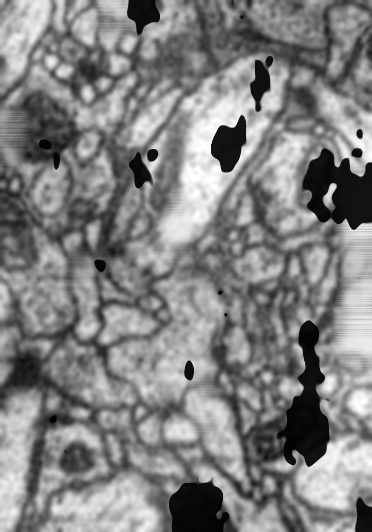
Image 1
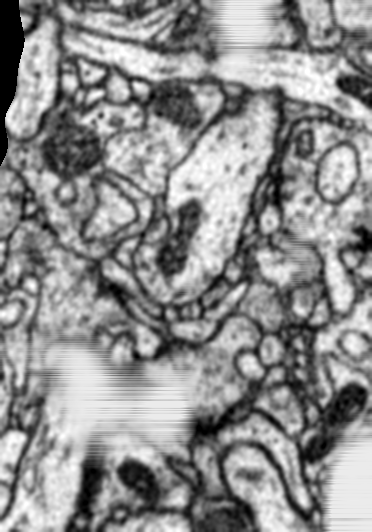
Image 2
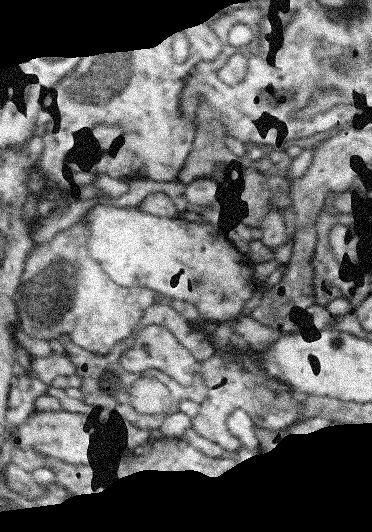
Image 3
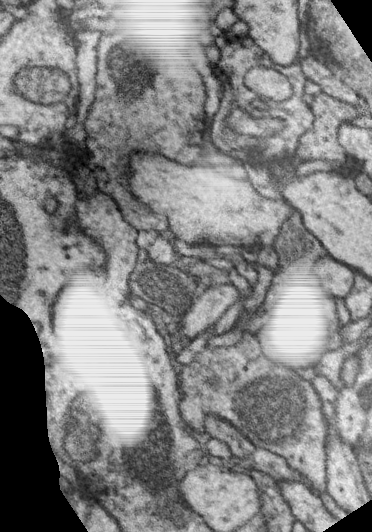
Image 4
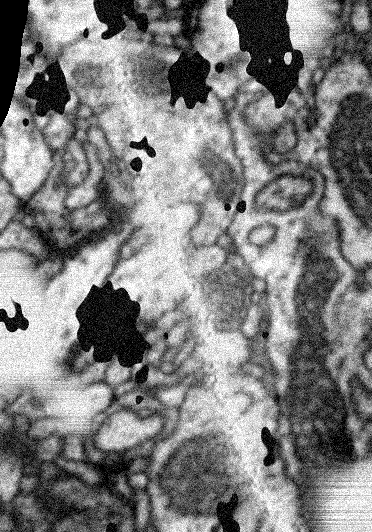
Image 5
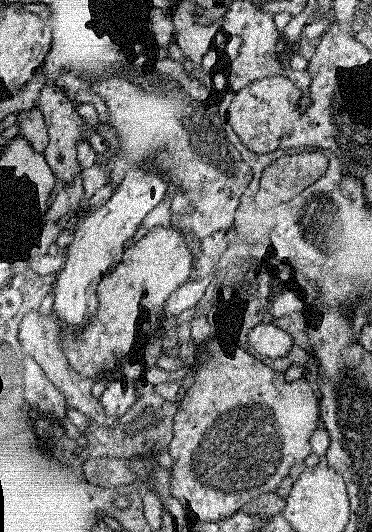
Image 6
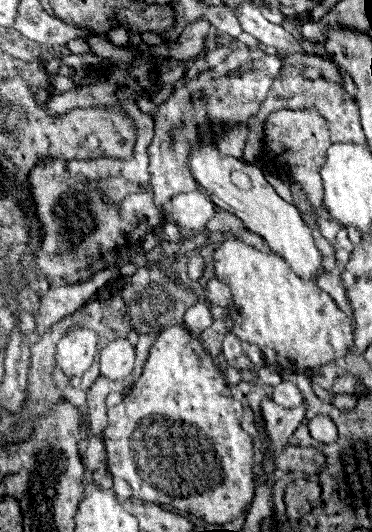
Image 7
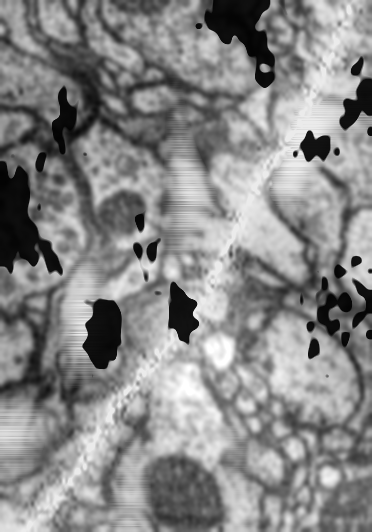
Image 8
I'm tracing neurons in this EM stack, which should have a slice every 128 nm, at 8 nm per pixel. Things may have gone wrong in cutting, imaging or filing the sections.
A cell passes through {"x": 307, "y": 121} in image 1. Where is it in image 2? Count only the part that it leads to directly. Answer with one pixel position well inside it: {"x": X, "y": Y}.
{"x": 292, "y": 113}

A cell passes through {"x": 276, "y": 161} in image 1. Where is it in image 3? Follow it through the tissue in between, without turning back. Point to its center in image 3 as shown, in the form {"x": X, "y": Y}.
{"x": 136, "y": 83}

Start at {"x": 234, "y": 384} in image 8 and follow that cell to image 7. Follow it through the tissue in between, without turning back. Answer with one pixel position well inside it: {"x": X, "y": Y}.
{"x": 212, "y": 338}

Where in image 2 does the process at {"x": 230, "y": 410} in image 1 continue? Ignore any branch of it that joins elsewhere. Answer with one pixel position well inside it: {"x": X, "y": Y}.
{"x": 257, "y": 430}

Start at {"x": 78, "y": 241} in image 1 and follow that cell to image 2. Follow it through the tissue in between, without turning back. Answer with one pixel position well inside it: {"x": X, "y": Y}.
{"x": 123, "y": 280}

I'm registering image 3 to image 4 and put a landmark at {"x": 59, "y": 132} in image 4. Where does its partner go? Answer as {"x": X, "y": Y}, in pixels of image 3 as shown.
{"x": 47, "y": 203}

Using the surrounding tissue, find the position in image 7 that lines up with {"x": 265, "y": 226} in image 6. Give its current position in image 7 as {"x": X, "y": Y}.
{"x": 121, "y": 236}

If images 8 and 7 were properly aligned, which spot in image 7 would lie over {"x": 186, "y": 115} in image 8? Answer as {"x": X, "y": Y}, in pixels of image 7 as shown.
{"x": 145, "y": 95}

